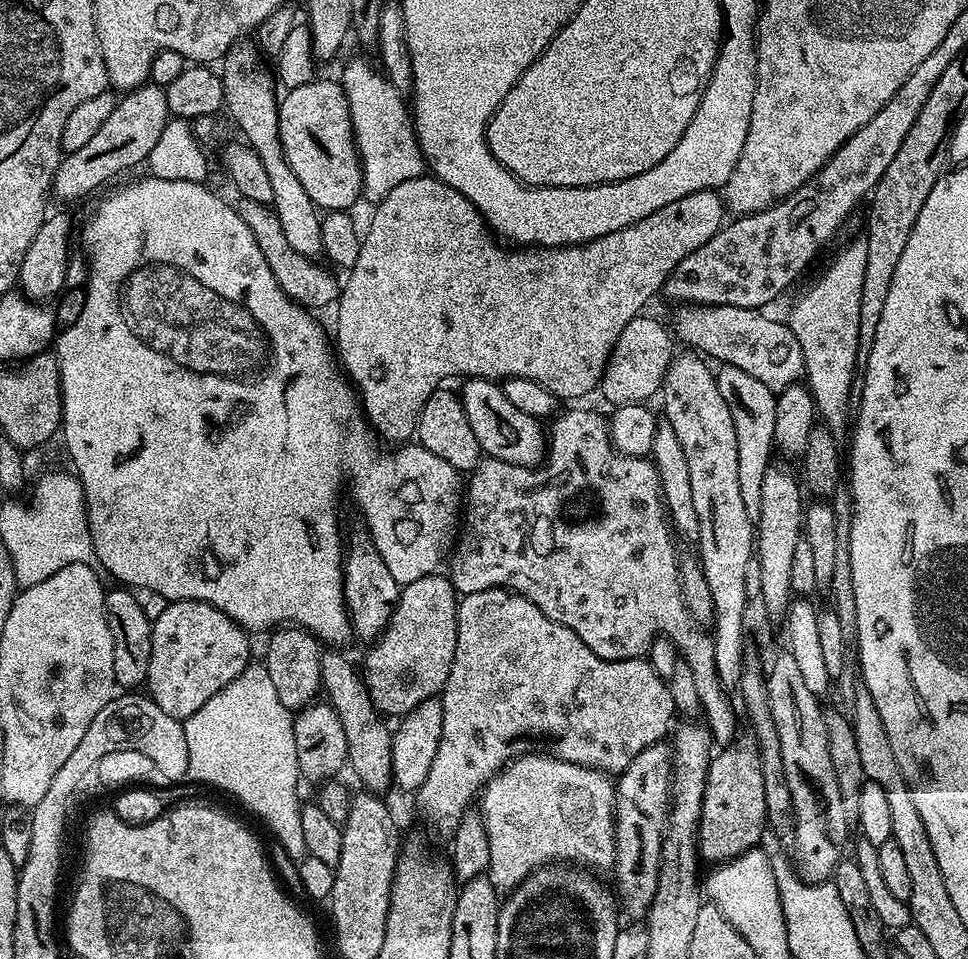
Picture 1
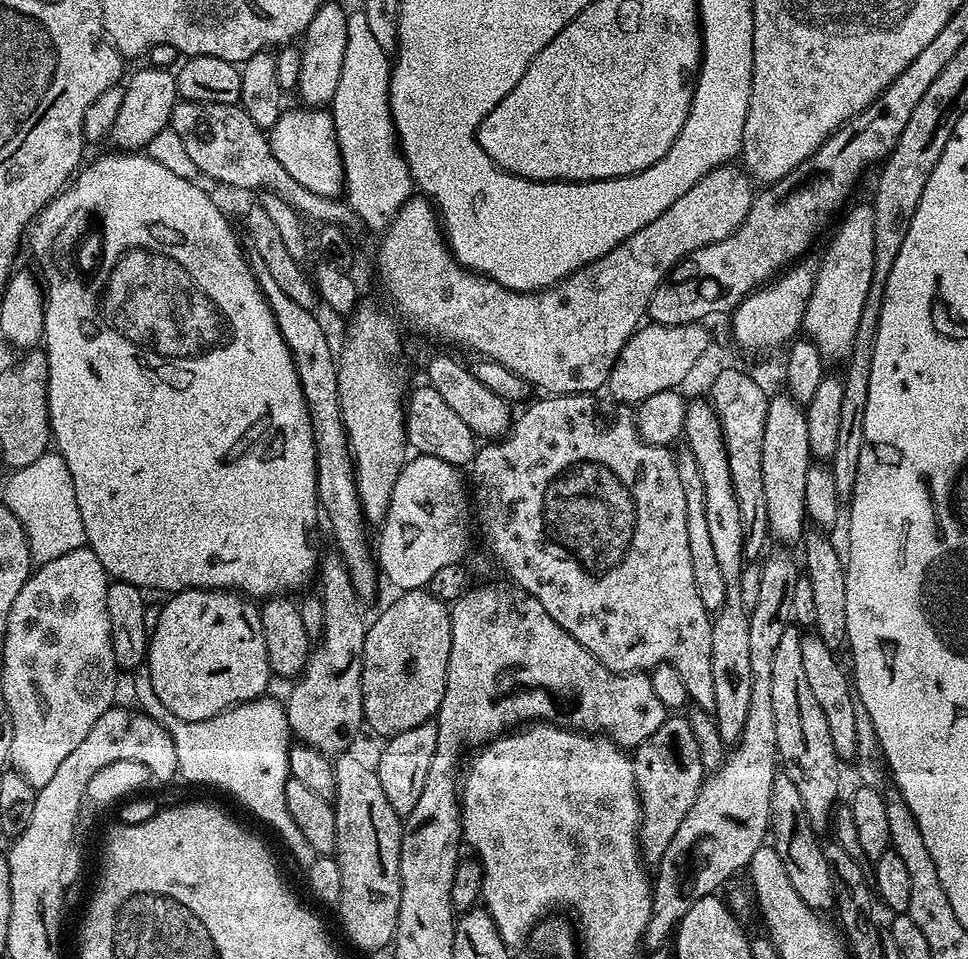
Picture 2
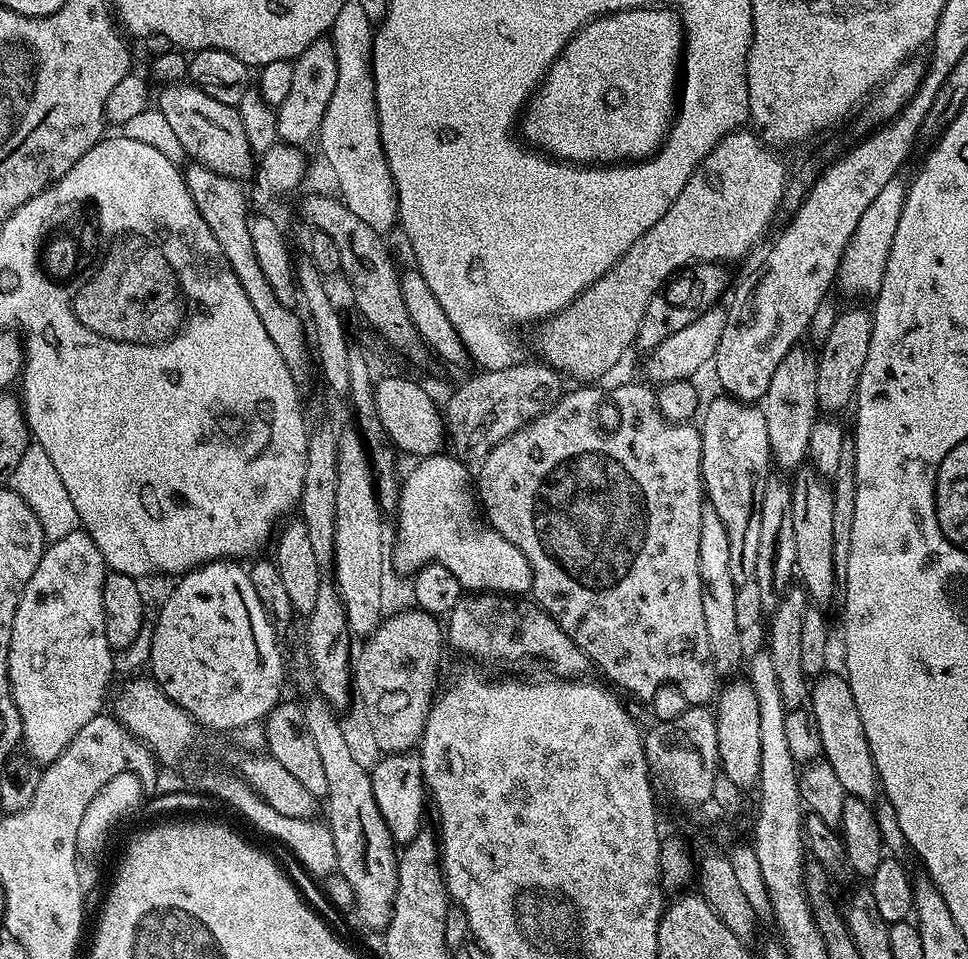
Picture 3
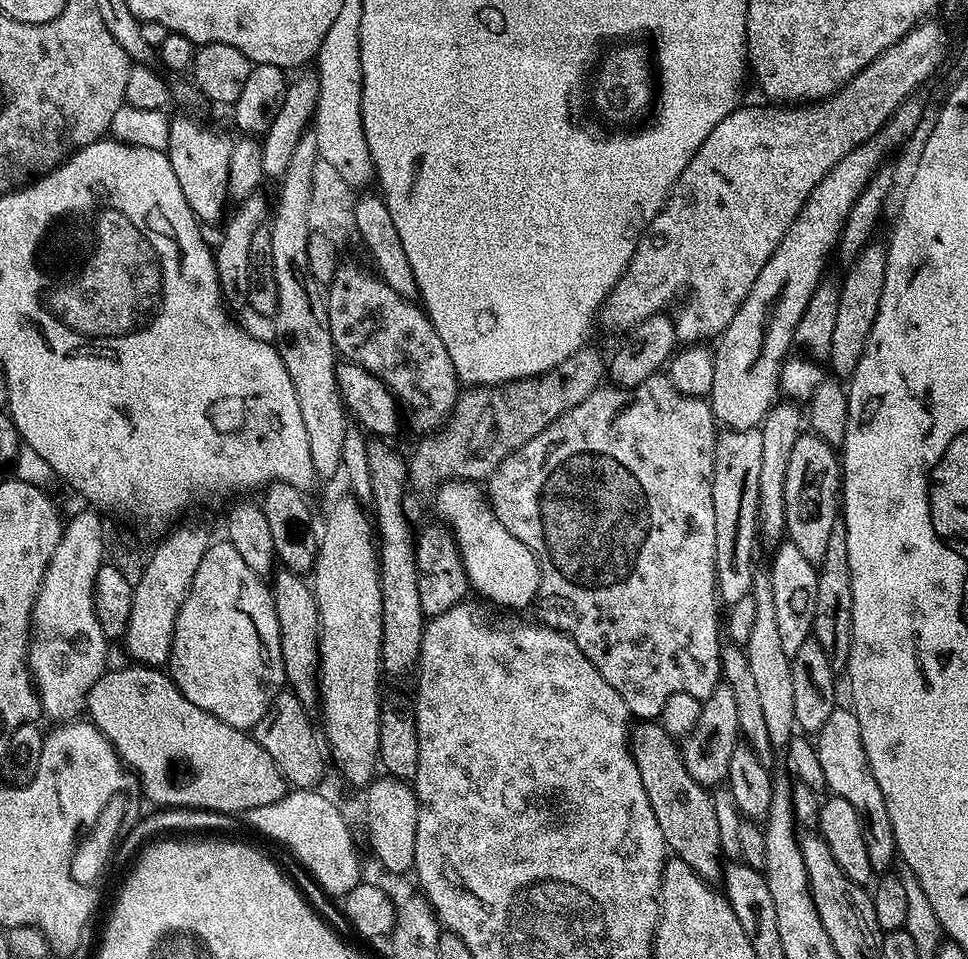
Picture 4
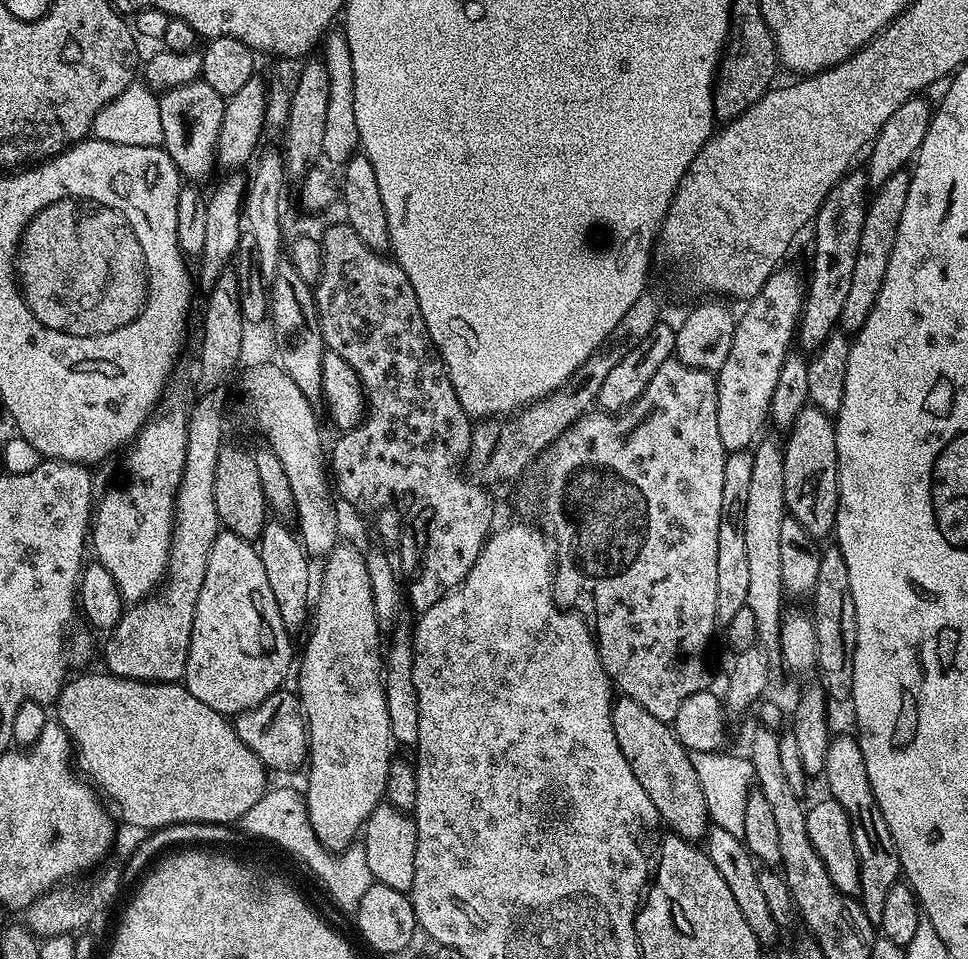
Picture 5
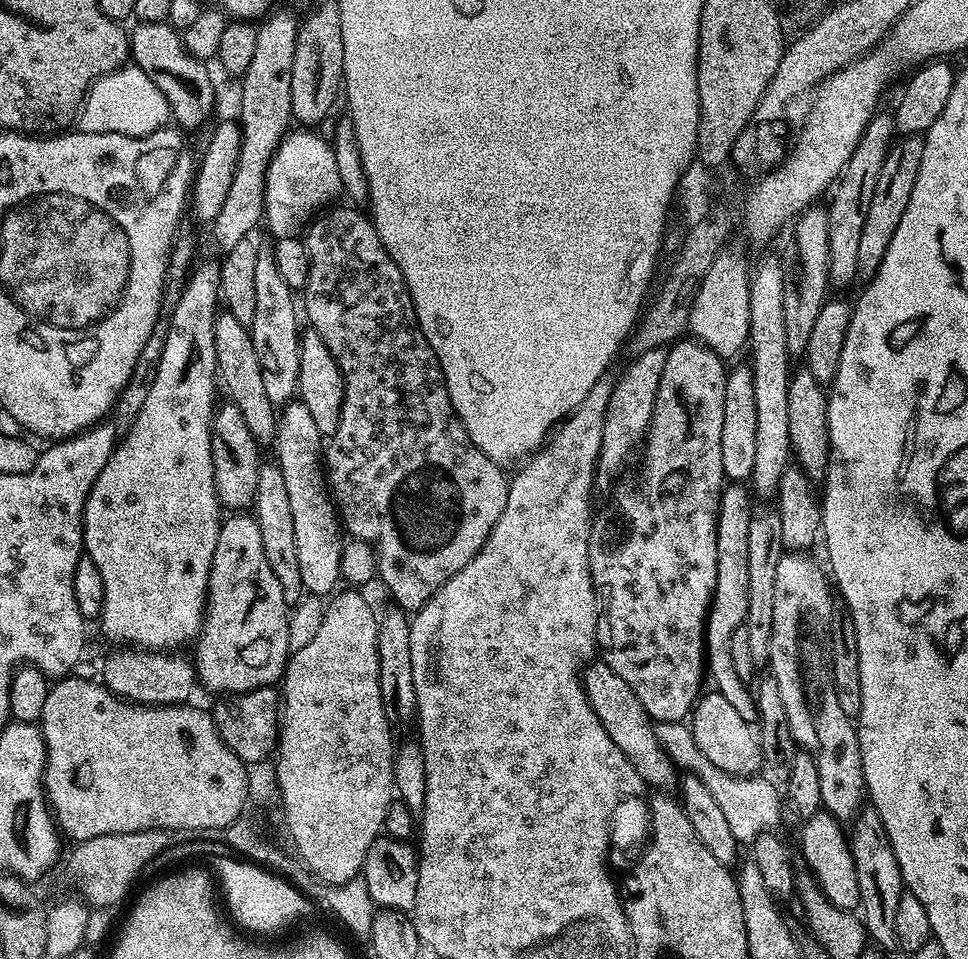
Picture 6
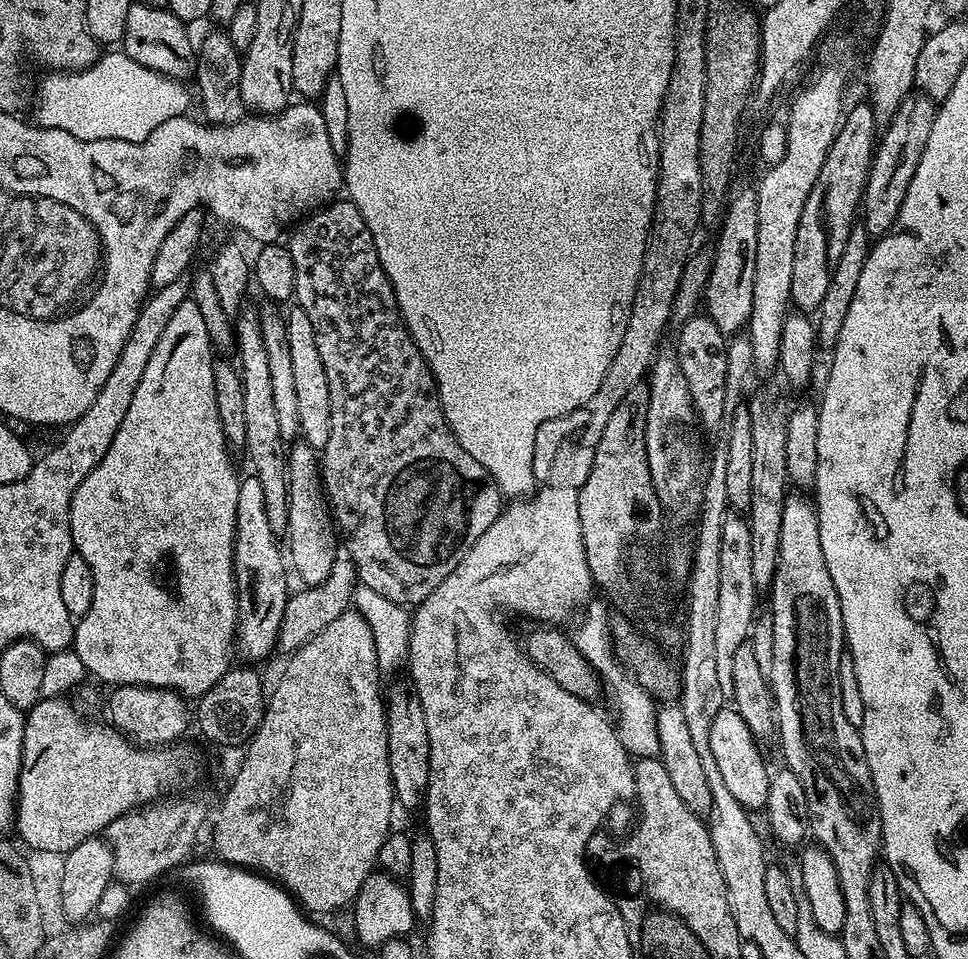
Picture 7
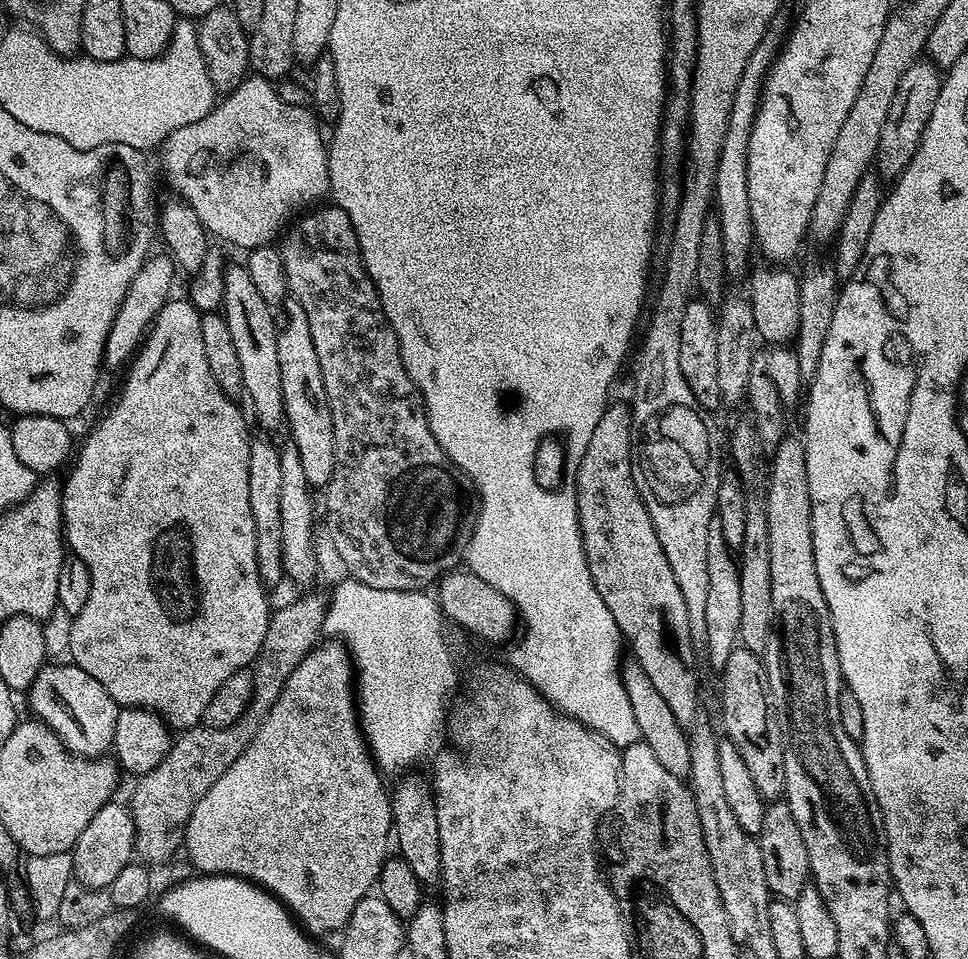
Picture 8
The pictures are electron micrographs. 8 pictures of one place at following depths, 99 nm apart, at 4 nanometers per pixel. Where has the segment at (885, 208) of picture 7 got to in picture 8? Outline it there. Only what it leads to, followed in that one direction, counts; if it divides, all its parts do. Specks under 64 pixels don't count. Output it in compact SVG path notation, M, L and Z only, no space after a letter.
M919 58L909 66L898 81L890 111L886 113L886 122L882 125L882 138L878 142L875 171L881 181L894 182L910 164L910 158L920 145L922 134L926 130L926 122L930 122L930 114L934 114L934 102L938 102L938 94L942 83L941 69L931 60Z

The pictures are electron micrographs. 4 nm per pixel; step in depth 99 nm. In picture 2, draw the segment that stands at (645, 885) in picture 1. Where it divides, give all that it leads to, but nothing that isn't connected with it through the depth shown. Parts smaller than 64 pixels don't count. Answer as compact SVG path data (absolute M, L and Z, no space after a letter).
M669 715L646 742L634 749L632 765L640 799L640 855L645 865L655 866L666 854L666 846L670 846L678 826L682 826L686 810L694 806L706 775L687 715Z

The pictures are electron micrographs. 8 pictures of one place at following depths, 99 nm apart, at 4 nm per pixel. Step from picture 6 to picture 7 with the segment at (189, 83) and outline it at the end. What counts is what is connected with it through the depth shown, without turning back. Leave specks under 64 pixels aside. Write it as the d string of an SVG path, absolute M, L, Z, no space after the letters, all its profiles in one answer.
M134 2L128 7L122 48L138 66L146 66L158 74L172 80L187 81L196 70L196 53L194 40L188 37L189 29L183 20L168 8L142 6Z

